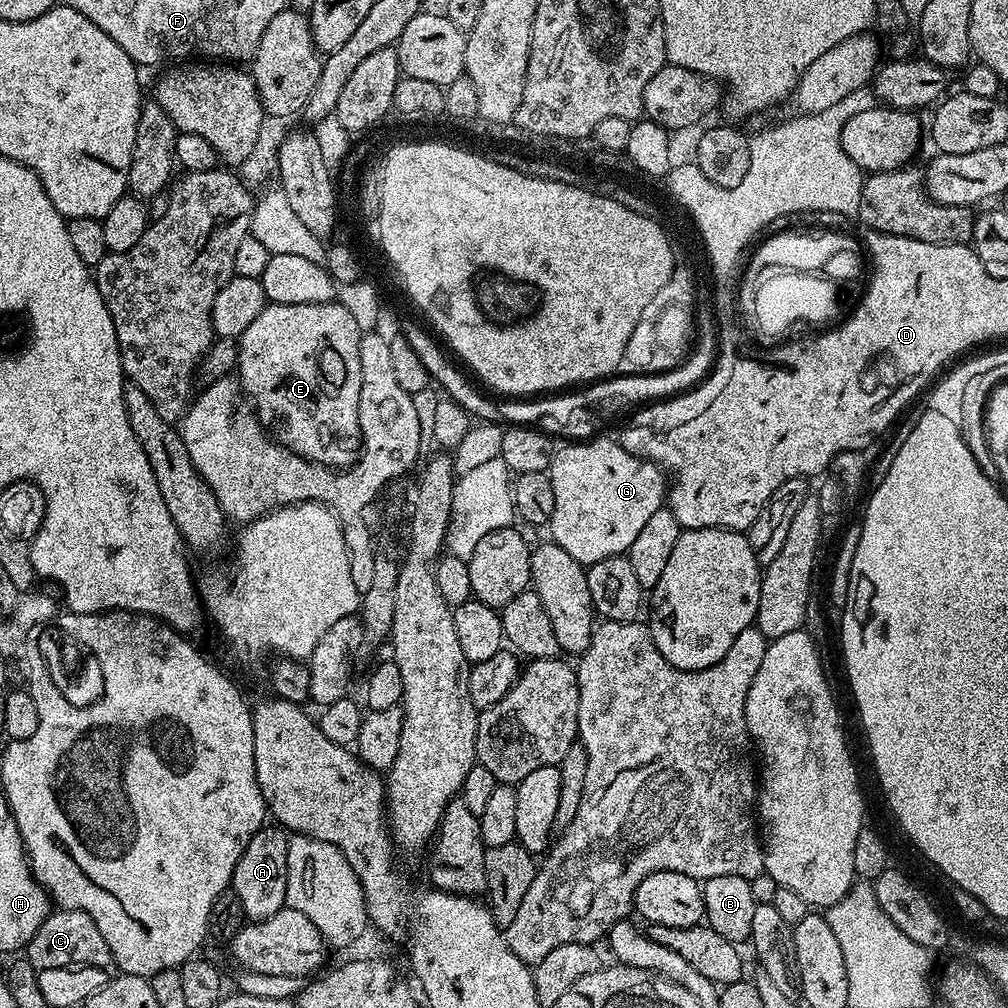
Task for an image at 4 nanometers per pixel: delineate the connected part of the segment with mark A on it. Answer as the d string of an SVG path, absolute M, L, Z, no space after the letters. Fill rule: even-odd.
M265 826L256 831L254 838L242 850L234 874L230 891L242 902L242 910L249 921L259 922L278 914L288 902L288 842L290 836L279 826ZM272 827L272 828L271 828Z

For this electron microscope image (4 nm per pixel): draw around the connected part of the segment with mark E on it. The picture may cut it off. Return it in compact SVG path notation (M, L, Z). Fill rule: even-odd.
M337 302L327 304L269 304L265 303L262 314L246 326L246 330L238 338L236 349L235 371L238 373L241 389L250 401L257 420L276 443L286 446L294 454L304 456L307 460L313 460L315 464L321 464L327 468L348 468L356 462L360 454L362 441L360 438L360 419L358 418L358 402L362 390L362 362L360 361L360 337L362 331L354 320L353 315Z

